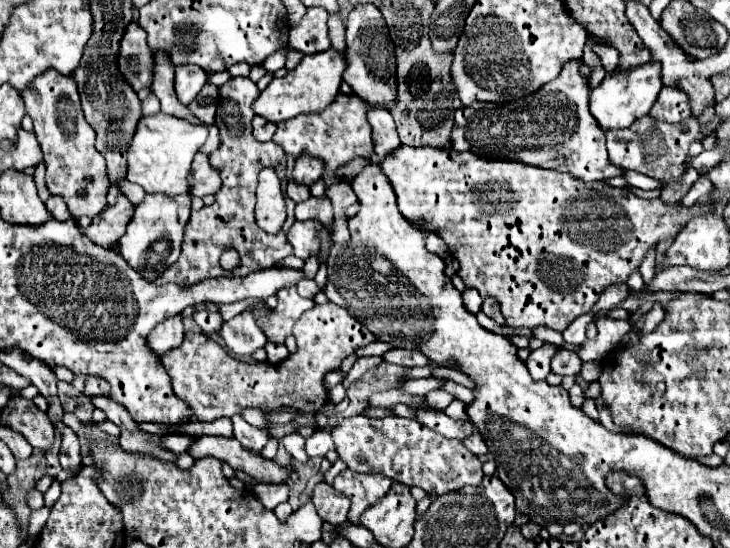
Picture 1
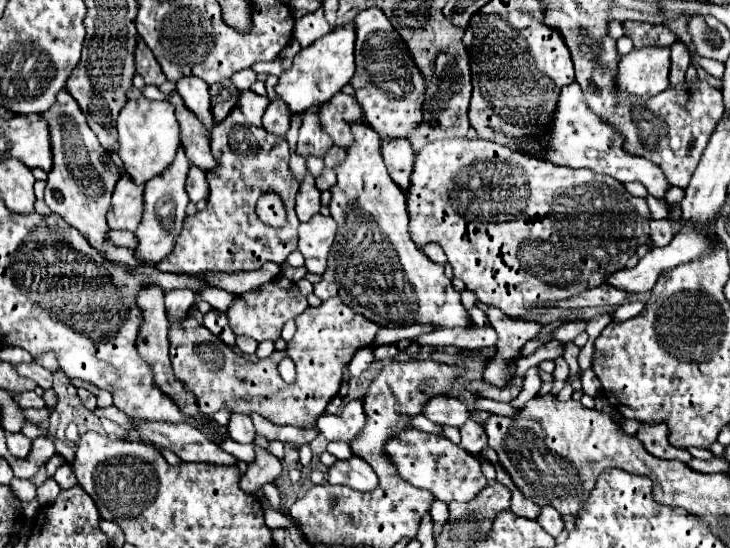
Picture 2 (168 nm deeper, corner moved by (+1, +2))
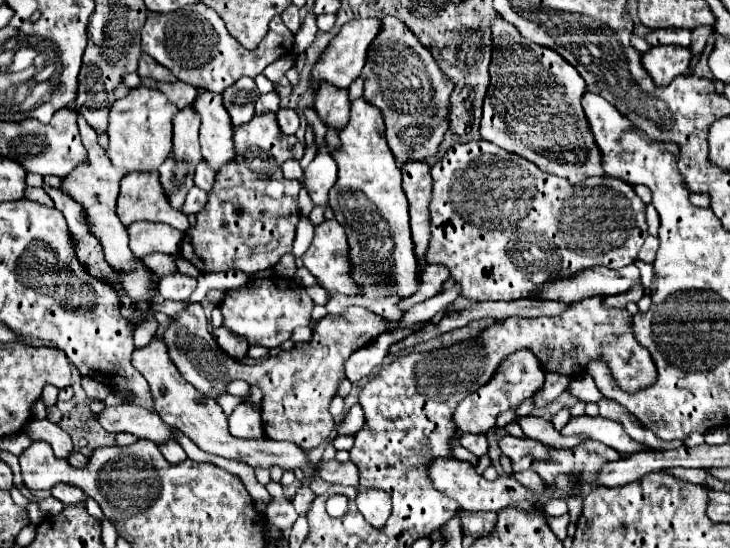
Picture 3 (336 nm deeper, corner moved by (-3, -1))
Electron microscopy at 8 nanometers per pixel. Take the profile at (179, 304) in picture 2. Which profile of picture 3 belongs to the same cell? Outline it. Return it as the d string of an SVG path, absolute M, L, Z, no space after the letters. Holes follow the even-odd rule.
M183 273L177 275L167 275L159 281L159 293L163 299L171 299L171 301L185 301L189 299L189 295L195 291L197 287L197 279L187 277Z

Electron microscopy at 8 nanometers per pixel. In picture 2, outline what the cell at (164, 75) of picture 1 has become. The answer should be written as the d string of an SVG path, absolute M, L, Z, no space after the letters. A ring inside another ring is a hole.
M173 94L169 98L169 102L175 106L175 116L181 126L181 140L183 140L185 156L189 158L191 166L197 166L205 172L217 168L219 162L211 154L209 136L205 136L205 128L201 128L201 124L197 124L197 118L193 118L193 112L189 112L189 108L185 108L179 94Z

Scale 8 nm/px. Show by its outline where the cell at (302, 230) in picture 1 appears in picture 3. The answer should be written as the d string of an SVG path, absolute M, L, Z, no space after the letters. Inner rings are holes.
M335 221L315 225L315 237L303 255L303 265L315 275L327 291L355 295L357 287L349 279L349 257L345 229Z

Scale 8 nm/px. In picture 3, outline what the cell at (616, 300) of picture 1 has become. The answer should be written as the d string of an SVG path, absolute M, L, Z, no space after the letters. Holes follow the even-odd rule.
M636 260L635 265L638 267L641 275L641 283L645 289L650 288L654 276L653 264Z

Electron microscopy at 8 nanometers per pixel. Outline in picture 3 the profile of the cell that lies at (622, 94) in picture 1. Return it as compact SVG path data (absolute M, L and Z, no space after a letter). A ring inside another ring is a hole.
M661 45L661 47L651 47L647 53L643 53L641 63L653 83L657 87L669 85L677 75L683 75L689 71L689 61L691 53L687 47L681 45Z

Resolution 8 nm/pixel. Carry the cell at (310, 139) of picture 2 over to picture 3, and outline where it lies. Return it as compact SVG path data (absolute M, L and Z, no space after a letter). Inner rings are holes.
M323 83L315 91L315 111L319 119L327 125L333 127L335 131L341 131L349 119L349 99L347 99L347 89L337 89L329 83Z

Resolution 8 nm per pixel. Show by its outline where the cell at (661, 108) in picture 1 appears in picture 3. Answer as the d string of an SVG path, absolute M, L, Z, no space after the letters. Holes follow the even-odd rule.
M709 25L695 27L695 29L691 31L691 45L689 45L689 51L691 51L693 55L697 55L697 53L703 51L703 47L705 47L707 37L709 37L711 31L713 31L713 27L709 27Z

